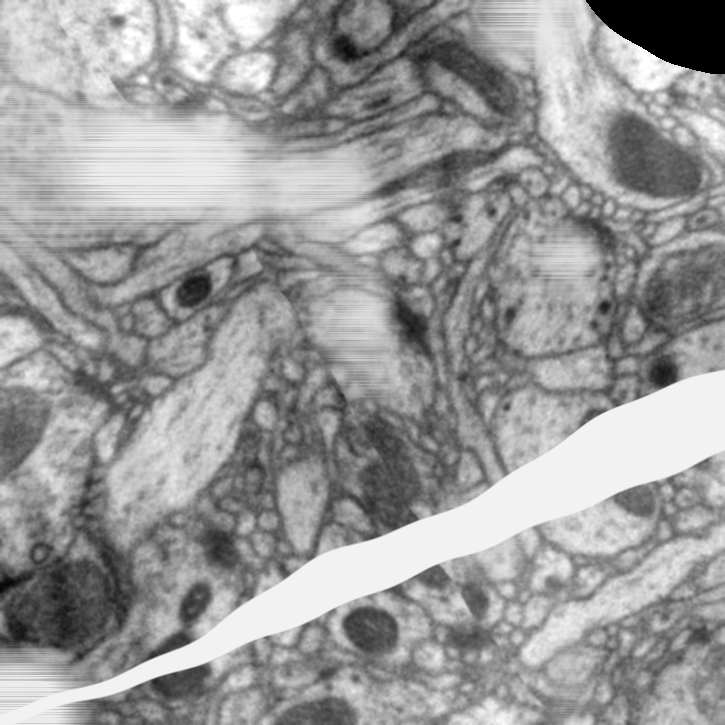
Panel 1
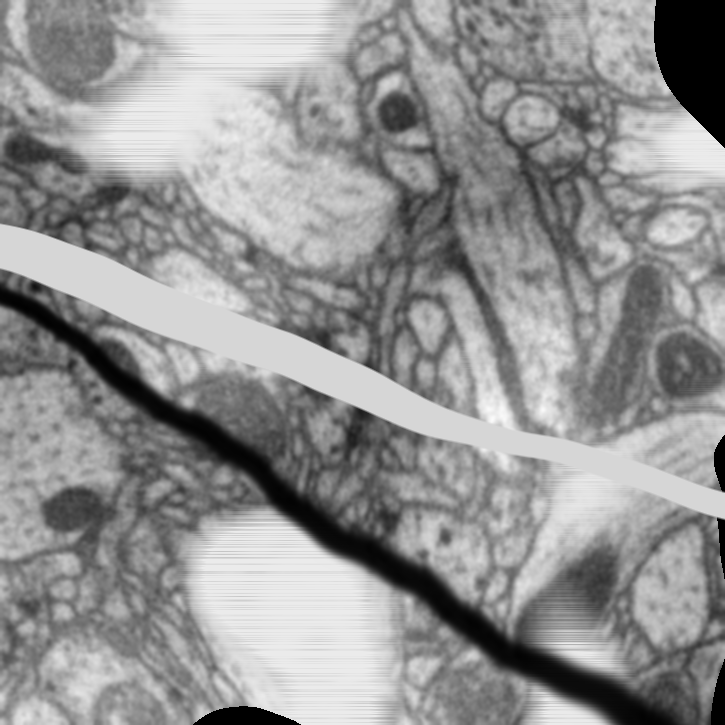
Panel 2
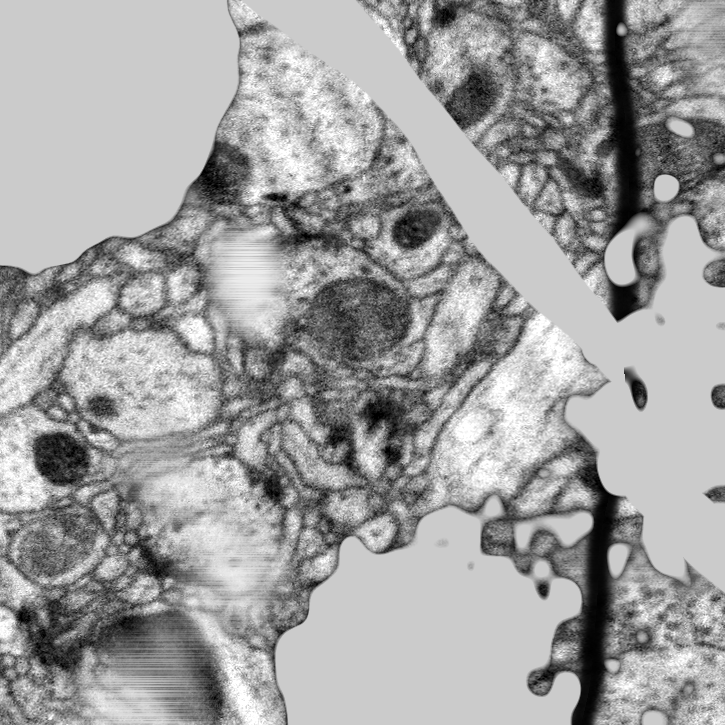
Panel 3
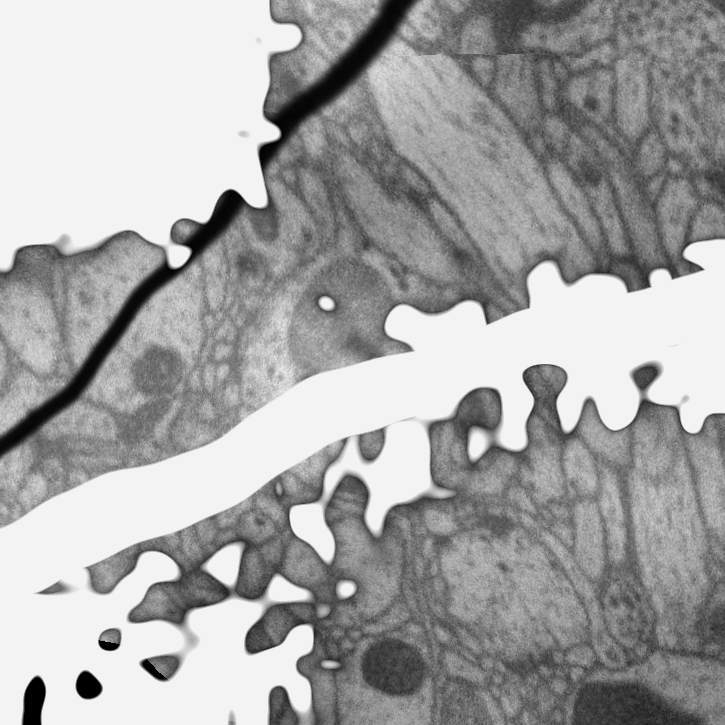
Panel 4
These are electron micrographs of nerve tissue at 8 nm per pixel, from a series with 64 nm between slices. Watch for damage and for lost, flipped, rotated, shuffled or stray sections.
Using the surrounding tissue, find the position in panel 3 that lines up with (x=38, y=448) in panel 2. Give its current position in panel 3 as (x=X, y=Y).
(x=299, y=136)

